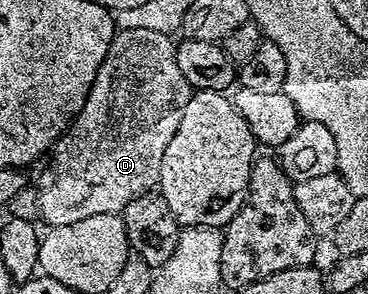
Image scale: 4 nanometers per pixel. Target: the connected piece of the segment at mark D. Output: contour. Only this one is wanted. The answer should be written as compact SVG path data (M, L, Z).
M147 27L114 32L111 47L91 83L83 107L70 120L68 129L53 142L44 162L45 170L35 181L40 220L52 227L79 223L79 219L91 215L120 214L131 199L150 192L161 180L163 151L167 151L167 143L171 143L171 135L175 135L183 120L183 110L194 91L187 79L183 79L183 71L179 71L177 47L170 34L147 31Z

